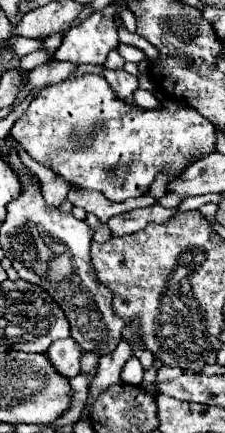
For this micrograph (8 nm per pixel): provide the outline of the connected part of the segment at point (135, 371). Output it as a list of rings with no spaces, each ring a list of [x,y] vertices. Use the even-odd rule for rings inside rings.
[[[133,355],[123,367],[120,378],[125,383],[138,386],[143,380],[143,374],[140,361]]]

